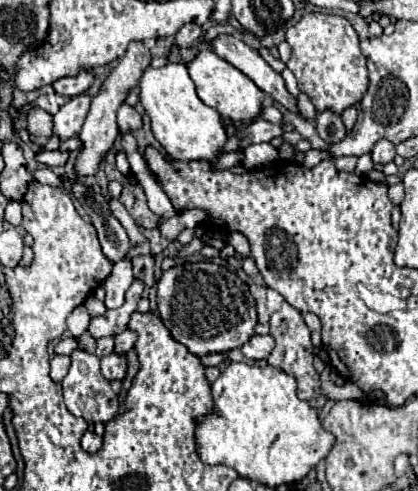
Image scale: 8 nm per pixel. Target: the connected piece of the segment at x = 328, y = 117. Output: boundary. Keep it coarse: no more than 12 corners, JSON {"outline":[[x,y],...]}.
{"outline":[[316,112],[316,130],[328,144],[346,136],[340,114]]}

